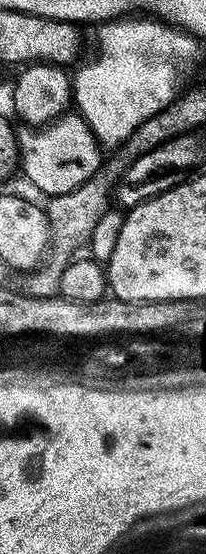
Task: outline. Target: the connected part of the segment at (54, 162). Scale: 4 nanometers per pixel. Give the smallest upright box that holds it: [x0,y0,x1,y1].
[16,111,102,198]

